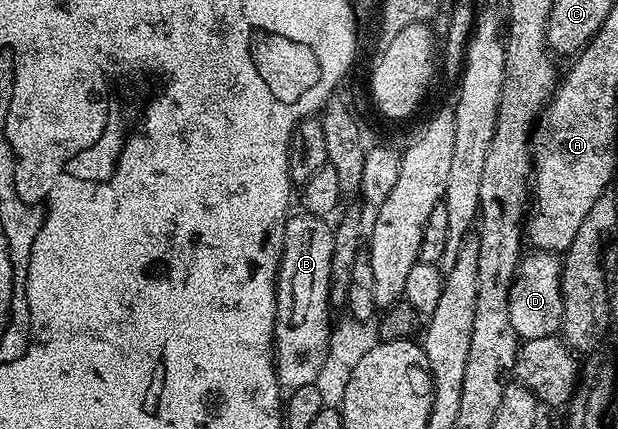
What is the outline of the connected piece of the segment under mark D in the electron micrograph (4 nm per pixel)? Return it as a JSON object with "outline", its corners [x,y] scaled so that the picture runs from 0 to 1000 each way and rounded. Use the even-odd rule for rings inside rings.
{"outline":[[[861,585],[843,597],[835,646],[825,669],[825,758],[843,797],[877,790],[906,776],[909,753],[909,678],[906,676],[906,622],[909,608],[898,590]]]}

